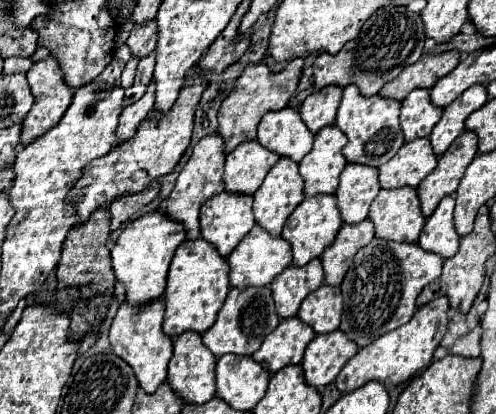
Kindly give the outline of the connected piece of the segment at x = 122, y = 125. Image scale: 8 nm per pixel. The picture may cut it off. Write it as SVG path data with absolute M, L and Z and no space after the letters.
M153 82L141 100L137 100L135 104L127 106L121 112L117 126L117 142L125 142L133 132L137 132L137 124L141 124L141 120L149 116L151 108L153 108Z

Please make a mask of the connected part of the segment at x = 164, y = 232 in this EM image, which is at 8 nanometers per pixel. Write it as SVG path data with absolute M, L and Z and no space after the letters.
M161 210L147 212L123 228L119 240L111 250L111 258L113 258L113 270L117 280L125 284L125 298L133 306L147 304L149 300L163 296L173 252L183 240L187 240L187 232L181 226L181 222L171 220Z

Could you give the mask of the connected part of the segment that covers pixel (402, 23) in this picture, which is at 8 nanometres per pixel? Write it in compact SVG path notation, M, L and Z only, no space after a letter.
M389 4L385 8L379 8L361 28L359 36L345 44L345 48L339 54L319 54L313 64L313 78L315 88L321 90L325 84L337 84L345 88L347 84L359 86L363 96L373 96L379 92L383 84L397 78L399 72L415 64L423 56L423 44L425 44L425 30L421 16L415 12L409 12L405 6Z

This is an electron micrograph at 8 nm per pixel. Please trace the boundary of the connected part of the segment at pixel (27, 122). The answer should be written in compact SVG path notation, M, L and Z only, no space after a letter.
M53 56L41 60L41 62L35 62L33 68L27 72L27 82L31 86L31 92L35 96L35 102L33 102L33 108L29 110L27 118L23 120L23 128L21 128L21 144L29 144L33 142L35 138L43 136L45 132L49 132L53 126L57 126L57 122L63 118L65 110L69 108L71 104L71 98L73 98L73 90L61 82L63 80L63 74L57 66L57 60Z

